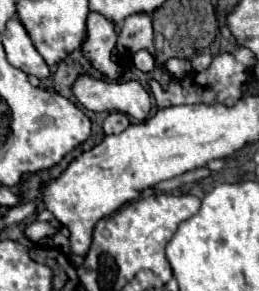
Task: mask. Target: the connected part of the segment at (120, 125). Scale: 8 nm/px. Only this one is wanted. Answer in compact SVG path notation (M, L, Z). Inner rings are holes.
M113 111L109 113L109 117L105 119L105 125L103 125L103 131L105 135L113 135L113 133L121 133L129 127L129 119L125 113L119 113L119 111Z

